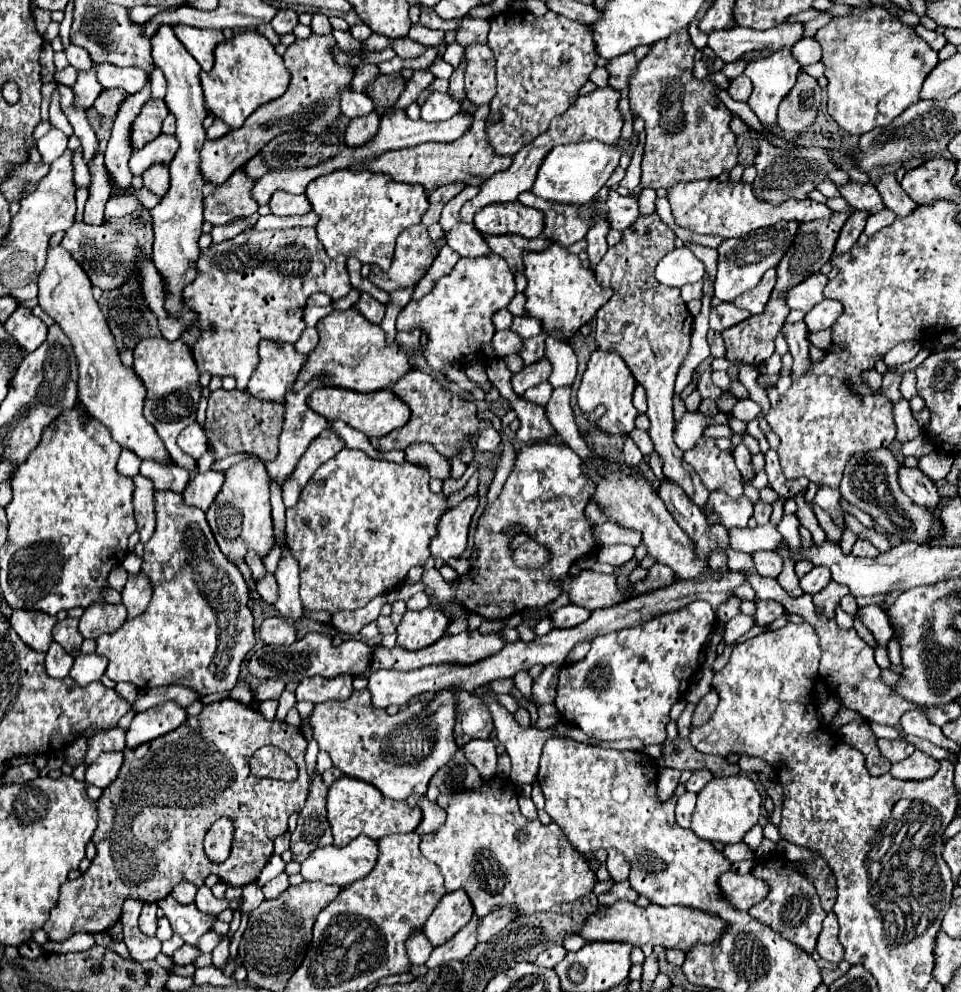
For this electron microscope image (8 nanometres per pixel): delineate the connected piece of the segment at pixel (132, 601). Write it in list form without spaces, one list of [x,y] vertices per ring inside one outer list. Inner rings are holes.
[[[145,572],[129,574],[127,584],[125,584],[123,592],[121,592],[123,604],[125,604],[127,612],[129,612],[129,618],[139,616],[147,608],[147,604],[151,600],[151,592],[153,592],[153,586],[151,586],[151,580],[149,580],[149,576]]]

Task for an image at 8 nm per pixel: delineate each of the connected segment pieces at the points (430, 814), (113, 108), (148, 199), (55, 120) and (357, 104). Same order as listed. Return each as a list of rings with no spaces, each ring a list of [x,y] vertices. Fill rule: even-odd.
[[[409,796],[405,800],[409,806],[419,806],[423,810],[423,822],[419,824],[419,828],[415,830],[417,834],[427,834],[427,832],[433,832],[435,828],[439,828],[445,820],[445,812],[443,808],[439,808],[439,804],[435,802],[429,802],[425,796],[419,798],[419,796]]]
[[[113,88],[113,90],[103,90],[99,94],[99,98],[95,100],[95,110],[101,114],[101,116],[109,116],[109,118],[115,118],[117,116],[117,110],[121,106],[121,102],[127,98],[129,94],[123,92],[123,88]]]
[[[129,188],[129,190],[127,190],[127,194],[135,194],[135,196],[139,198],[139,202],[141,202],[141,204],[145,204],[149,210],[151,210],[151,208],[155,208],[155,206],[161,202],[161,198],[159,198],[159,196],[155,196],[153,192],[149,192],[147,188],[143,188],[143,190],[133,190],[133,188]]]
[[[55,90],[53,92],[53,98],[51,98],[51,104],[49,104],[49,122],[55,126],[55,128],[59,128],[59,130],[63,130],[67,136],[71,136],[73,134],[73,128],[71,128],[71,124],[67,122],[67,118],[65,118],[65,114],[61,112],[61,108],[59,108],[59,90]]]
[[[343,90],[339,104],[341,104],[341,112],[343,112],[347,118],[365,116],[367,112],[373,110],[373,102],[371,102],[365,94],[355,92],[355,90]]]

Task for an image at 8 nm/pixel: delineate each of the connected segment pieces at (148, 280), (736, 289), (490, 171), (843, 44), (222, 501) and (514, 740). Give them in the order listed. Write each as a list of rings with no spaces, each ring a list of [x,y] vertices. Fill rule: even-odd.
[[[75,222],[67,230],[61,246],[71,252],[71,256],[79,262],[79,266],[87,272],[91,284],[99,286],[101,290],[121,288],[129,280],[129,276],[137,274],[141,278],[143,306],[149,308],[157,316],[161,334],[167,340],[179,340],[183,336],[183,332],[187,330],[187,324],[183,324],[183,320],[179,320],[179,318],[169,316],[169,312],[165,310],[165,282],[163,282],[163,276],[159,274],[159,270],[155,268],[155,264],[151,260],[145,260],[141,256],[141,250],[139,250],[139,244],[137,244],[135,236],[117,232],[117,230],[107,228],[107,226],[89,226],[85,222]]]
[[[779,222],[771,228],[759,228],[757,232],[749,232],[741,238],[725,240],[719,246],[719,270],[715,278],[715,296],[723,302],[733,302],[743,292],[755,288],[759,284],[763,272],[771,266],[777,266],[783,254],[787,252],[787,246],[791,244],[799,222]]]
[[[477,108],[475,124],[471,132],[461,136],[455,142],[441,144],[441,142],[427,142],[427,144],[417,144],[411,148],[401,148],[401,150],[391,150],[379,156],[379,160],[373,160],[371,164],[355,164],[351,170],[371,170],[379,174],[391,176],[395,182],[409,182],[409,184],[421,184],[427,192],[433,192],[435,188],[449,184],[449,182],[465,182],[473,186],[481,186],[485,180],[489,180],[493,174],[503,172],[511,166],[511,156],[499,156],[493,146],[487,140],[485,134],[485,118],[489,116],[489,108]]]
[[[869,6],[869,8],[851,8],[849,16],[831,18],[827,26],[823,26],[813,36],[821,48],[821,62],[825,66],[827,78],[827,112],[831,118],[849,134],[865,134],[871,128],[887,126],[895,116],[907,110],[911,104],[919,102],[919,88],[927,74],[937,66],[937,52],[931,50],[923,38],[915,34],[911,26],[905,26],[895,14],[885,6]]]
[[[245,458],[225,470],[225,484],[207,510],[207,522],[221,552],[233,560],[245,560],[247,550],[257,550],[265,556],[273,548],[273,524],[269,506],[269,482],[265,464],[259,458]]]
[[[485,688],[485,704],[487,704],[499,741],[507,746],[507,754],[511,758],[511,780],[521,784],[533,784],[537,780],[539,754],[547,738],[549,730],[539,730],[535,726],[521,728],[515,718],[495,700],[495,694]]]

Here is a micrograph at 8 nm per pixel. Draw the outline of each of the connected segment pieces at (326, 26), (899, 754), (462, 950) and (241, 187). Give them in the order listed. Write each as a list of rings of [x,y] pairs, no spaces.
[[[313,14],[313,22],[311,22],[311,30],[319,36],[325,36],[325,34],[331,34],[331,24],[327,20],[325,14]]]
[[[879,740],[879,750],[881,754],[889,760],[889,762],[901,762],[907,756],[911,756],[917,748],[913,744],[909,744],[907,740]]]
[[[473,914],[473,918],[467,922],[465,928],[461,928],[451,940],[447,940],[443,946],[437,946],[431,952],[431,958],[427,960],[427,968],[435,968],[439,964],[445,964],[449,960],[463,960],[477,944],[477,928],[479,928],[479,916]]]
[[[243,168],[235,170],[231,178],[217,186],[213,194],[205,198],[205,220],[211,224],[227,224],[235,218],[253,216],[259,208],[251,190],[255,180],[251,180]]]

